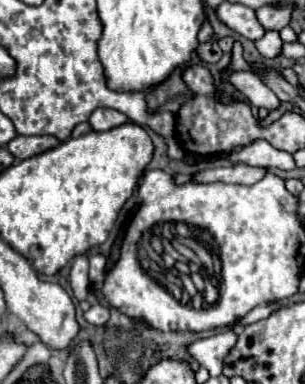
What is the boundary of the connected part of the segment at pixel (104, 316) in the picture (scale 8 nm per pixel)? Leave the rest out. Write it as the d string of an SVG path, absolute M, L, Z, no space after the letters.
M95 302L95 304L91 304L91 308L85 312L85 320L91 322L91 324L95 324L95 326L101 326L101 324L105 324L105 322L109 320L109 310L107 310L103 304Z

